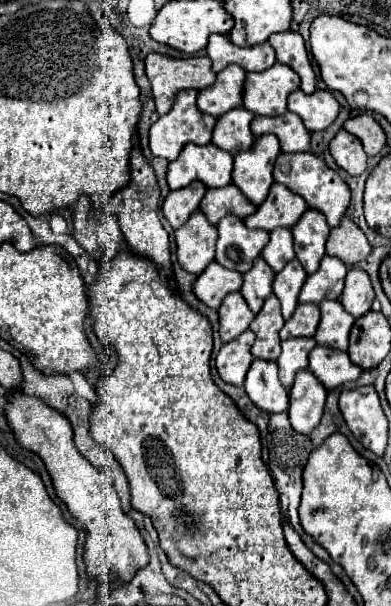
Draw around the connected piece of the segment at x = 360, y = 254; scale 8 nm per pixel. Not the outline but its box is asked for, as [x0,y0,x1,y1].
[326,216,372,266]

